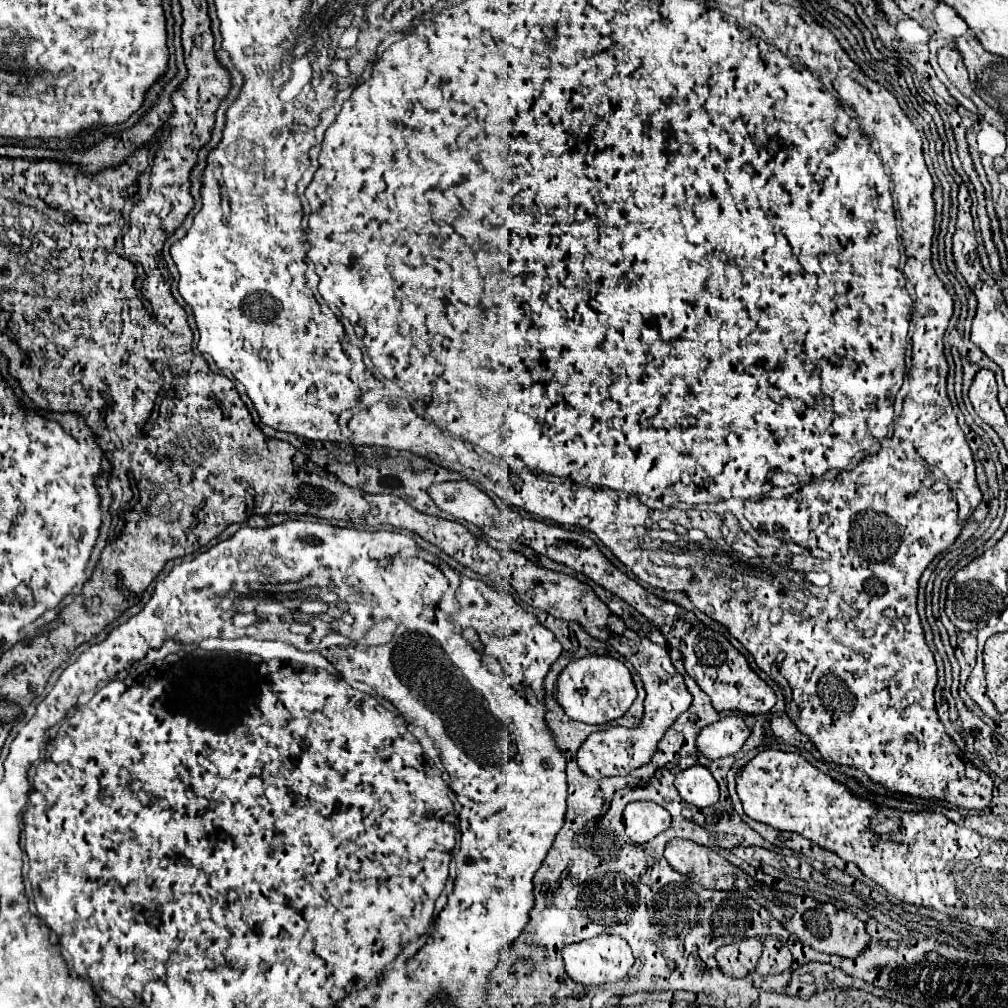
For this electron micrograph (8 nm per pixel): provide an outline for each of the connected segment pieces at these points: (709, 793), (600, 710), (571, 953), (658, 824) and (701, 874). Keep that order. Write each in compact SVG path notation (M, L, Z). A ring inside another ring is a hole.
M692 766L688 770L682 770L676 776L676 788L686 804L708 808L714 806L720 798L720 790L716 780L712 778L710 770L704 766Z
M586 656L572 660L556 680L556 702L564 712L584 724L606 724L622 718L636 700L636 686L624 662L612 656Z
M608 934L566 946L562 950L562 958L564 958L564 968L566 968L568 976L576 984L582 984L582 986L598 986L598 984L606 984L606 982L618 982L626 976L626 972L634 964L634 956L632 956L628 942L620 936L608 936Z
M630 802L624 808L624 826L632 842L644 844L670 826L670 814L654 802Z
M670 840L664 858L676 872L708 890L732 890L734 880L742 876L742 872L720 854L690 840Z

